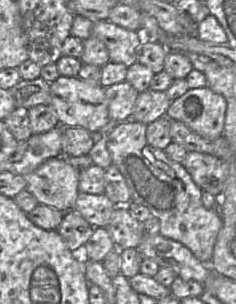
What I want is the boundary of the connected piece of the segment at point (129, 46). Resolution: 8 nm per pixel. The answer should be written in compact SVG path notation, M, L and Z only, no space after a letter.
M109 20L94 22L92 35L105 44L110 61L127 67L138 61L140 47L145 38L140 31L123 28Z

